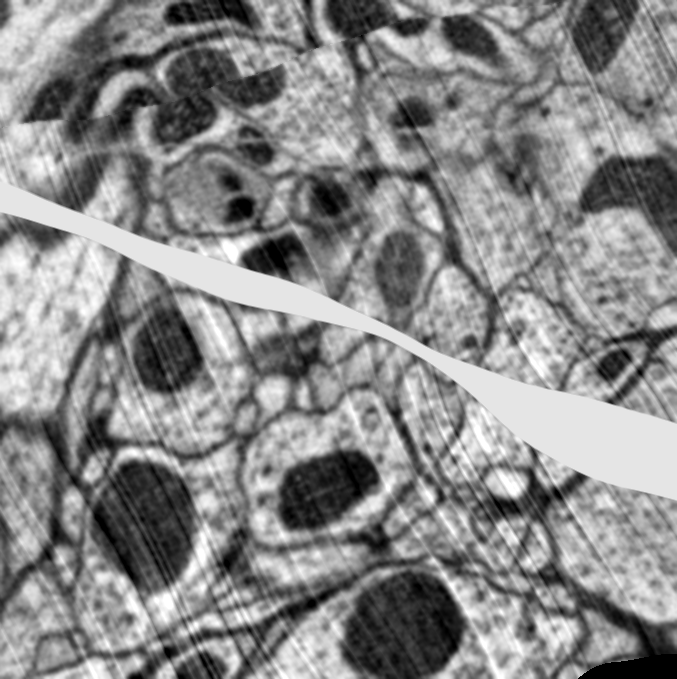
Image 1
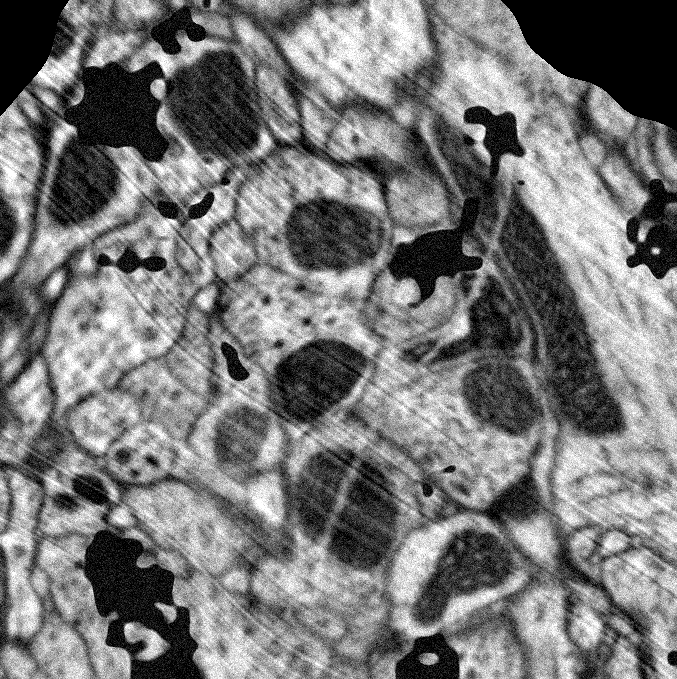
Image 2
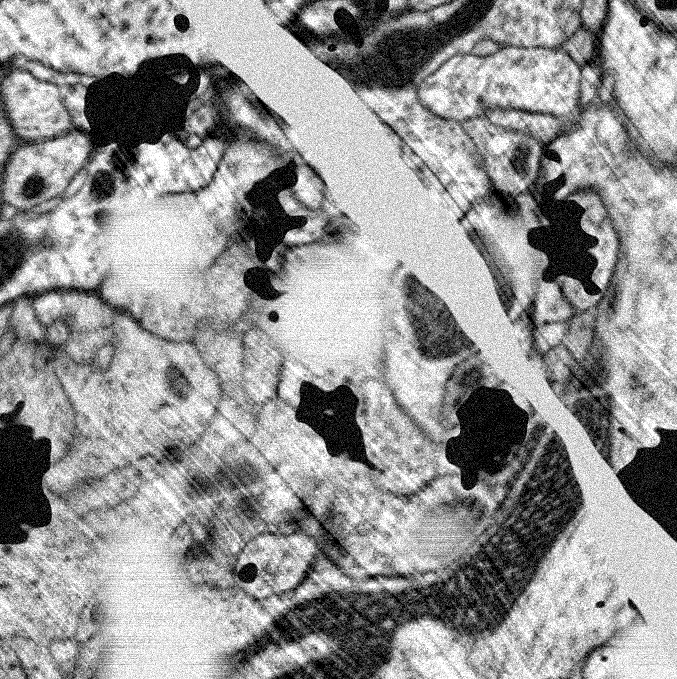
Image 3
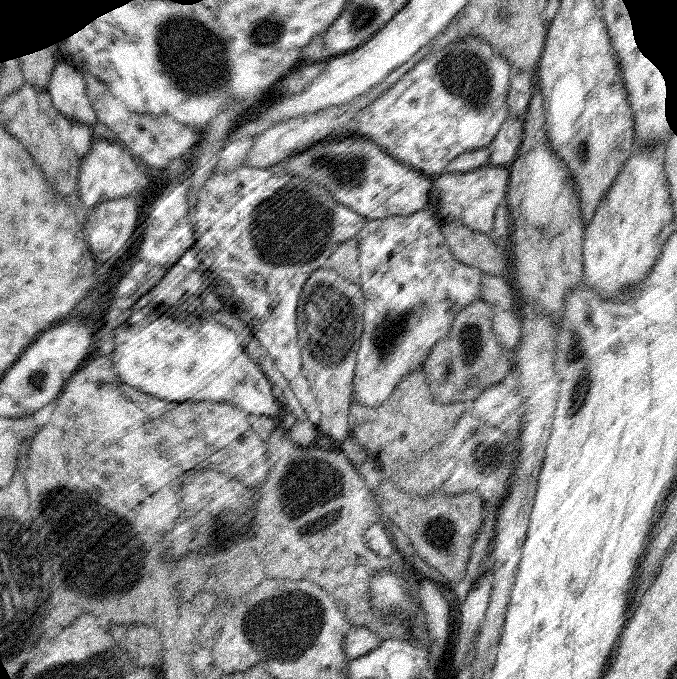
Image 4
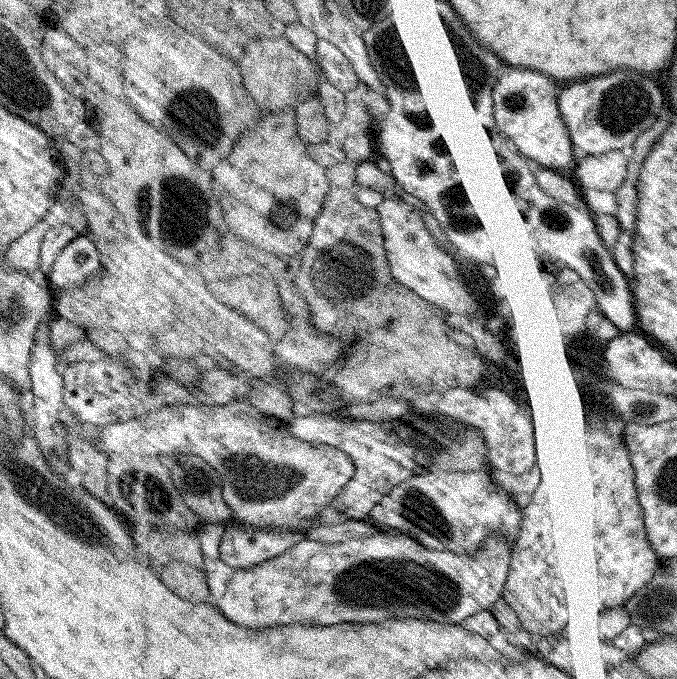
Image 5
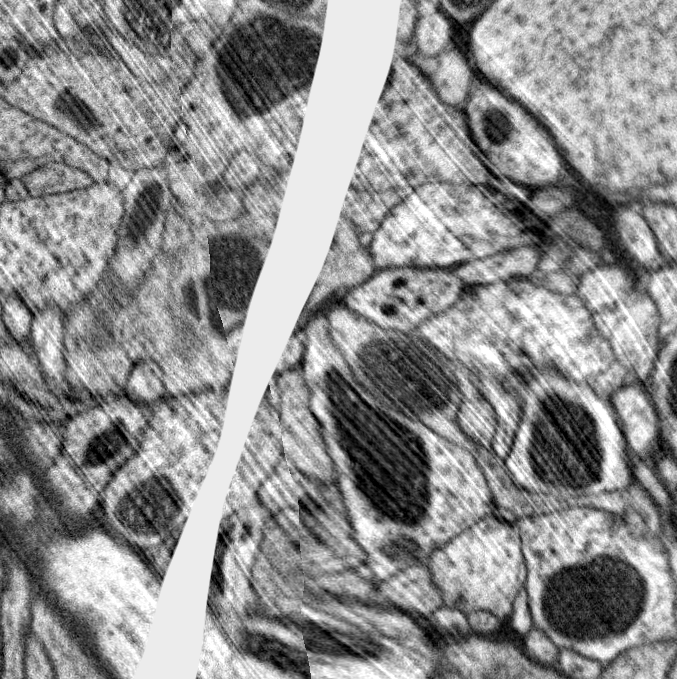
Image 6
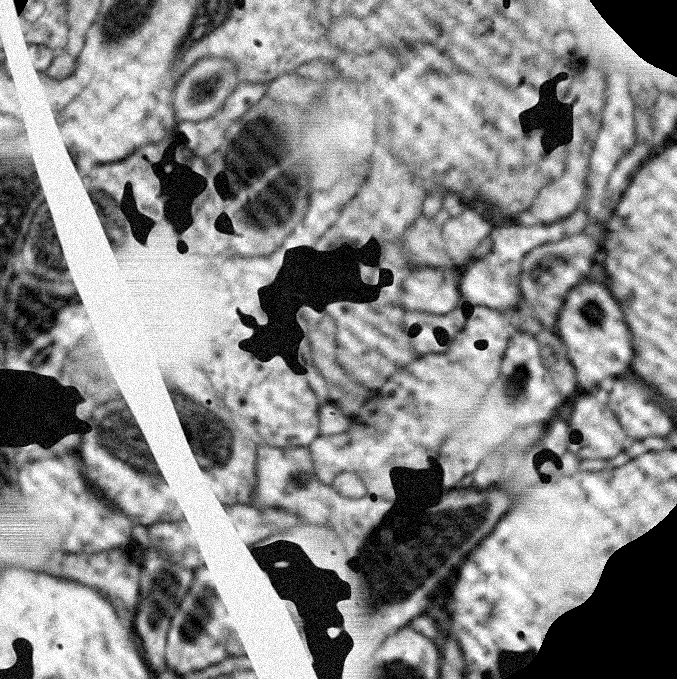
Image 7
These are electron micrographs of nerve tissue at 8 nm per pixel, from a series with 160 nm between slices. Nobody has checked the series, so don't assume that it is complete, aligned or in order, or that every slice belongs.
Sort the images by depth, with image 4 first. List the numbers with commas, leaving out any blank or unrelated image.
4, 6, 1, 2, 7, 3, 5

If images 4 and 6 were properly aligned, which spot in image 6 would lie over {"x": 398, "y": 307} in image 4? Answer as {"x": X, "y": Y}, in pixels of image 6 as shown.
{"x": 410, "y": 463}

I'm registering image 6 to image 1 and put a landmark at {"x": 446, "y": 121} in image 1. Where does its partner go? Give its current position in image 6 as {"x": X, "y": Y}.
{"x": 194, "y": 309}

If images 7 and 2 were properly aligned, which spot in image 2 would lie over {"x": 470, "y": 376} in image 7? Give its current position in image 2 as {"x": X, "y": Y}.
{"x": 69, "y": 391}

